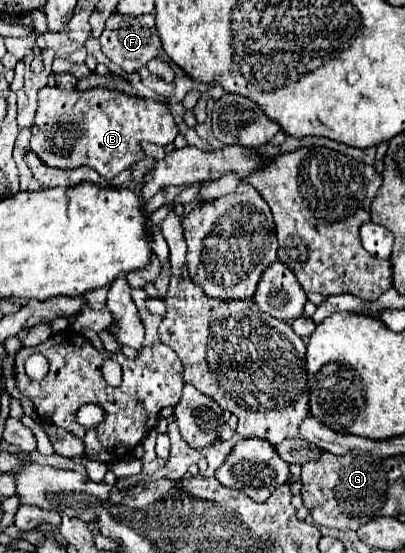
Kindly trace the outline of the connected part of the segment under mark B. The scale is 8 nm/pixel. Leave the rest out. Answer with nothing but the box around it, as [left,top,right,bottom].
[31,86,179,182]

